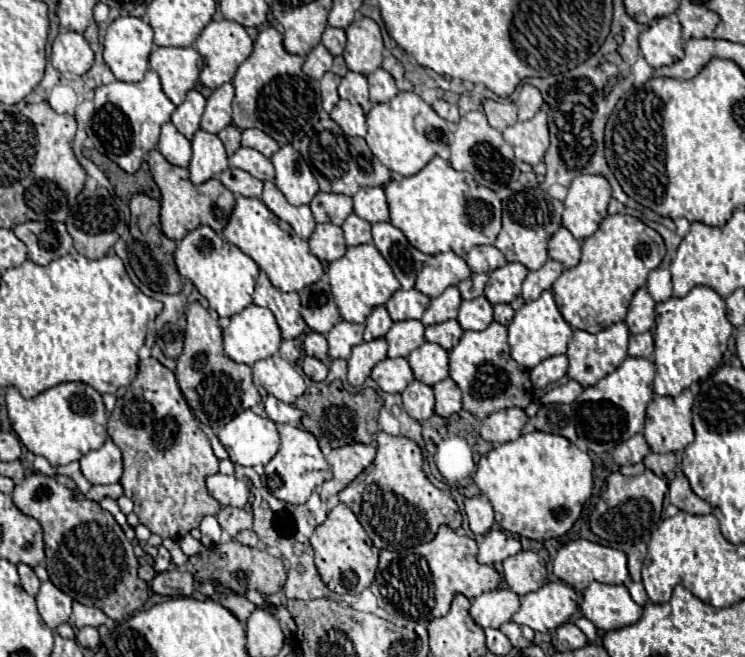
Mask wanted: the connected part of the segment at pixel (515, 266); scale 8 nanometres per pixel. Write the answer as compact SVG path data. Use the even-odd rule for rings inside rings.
M510 262L490 274L490 280L486 284L486 298L490 304L510 304L520 296L522 282L526 278L528 270L524 264Z

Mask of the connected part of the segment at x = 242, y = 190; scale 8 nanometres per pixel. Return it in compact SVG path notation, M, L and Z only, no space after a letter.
M228 168L224 172L220 172L218 180L234 194L240 194L240 196L248 196L248 198L260 198L262 194L262 182L254 176L250 176L248 172L244 170L238 170L238 168Z

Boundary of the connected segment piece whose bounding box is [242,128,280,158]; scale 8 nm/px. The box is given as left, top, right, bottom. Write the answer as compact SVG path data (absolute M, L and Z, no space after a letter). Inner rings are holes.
M254 128L242 130L242 146L254 148L254 150L262 152L262 154L268 156L268 158L270 158L274 152L280 150L280 144L278 144L274 138L270 138L270 136L264 134L262 130L254 130Z

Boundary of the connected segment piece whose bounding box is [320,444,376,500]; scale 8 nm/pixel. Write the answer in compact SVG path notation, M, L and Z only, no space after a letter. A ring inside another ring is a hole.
M348 444L344 448L336 448L326 458L332 468L332 480L324 482L320 488L320 498L326 500L328 496L338 494L344 490L364 468L368 468L374 461L376 448L372 444Z

